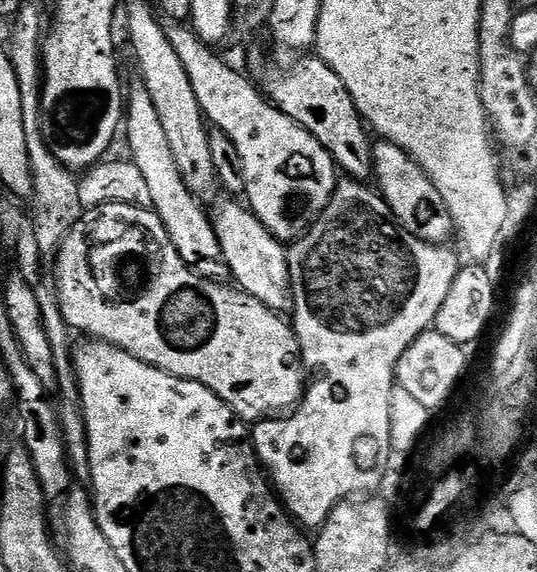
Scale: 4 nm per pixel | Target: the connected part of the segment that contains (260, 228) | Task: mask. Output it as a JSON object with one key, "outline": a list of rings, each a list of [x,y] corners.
{"outline":[[[236,198],[224,199],[228,200],[222,201],[217,206],[216,212],[211,213],[211,218],[216,225],[218,242],[232,271],[231,279],[235,287],[245,292],[247,296],[253,296],[273,312],[287,313],[293,307],[294,297],[288,274],[288,254],[285,245],[276,239],[274,233],[259,220],[250,207]]]}

